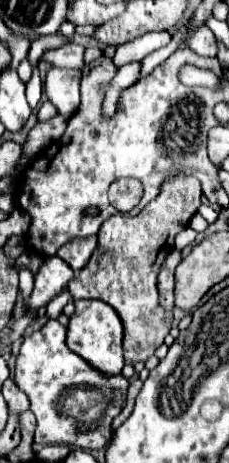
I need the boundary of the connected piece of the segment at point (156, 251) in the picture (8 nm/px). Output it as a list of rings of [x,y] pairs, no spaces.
[[[186,175],[168,177],[162,185],[160,195],[154,201],[150,201],[138,215],[134,217],[114,215],[102,223],[98,231],[96,251],[92,253],[88,265],[68,285],[74,299],[102,299],[118,311],[118,315],[122,317],[126,325],[126,337],[124,337],[124,363],[126,365],[136,365],[138,361],[146,361],[148,357],[152,357],[154,351],[164,343],[164,337],[172,329],[174,315],[172,311],[166,311],[160,305],[158,273],[166,255],[170,253],[170,249],[174,249],[174,237],[188,225],[192,215],[198,211],[200,203],[202,203],[202,191],[200,191],[200,181],[196,177],[186,177]]]

